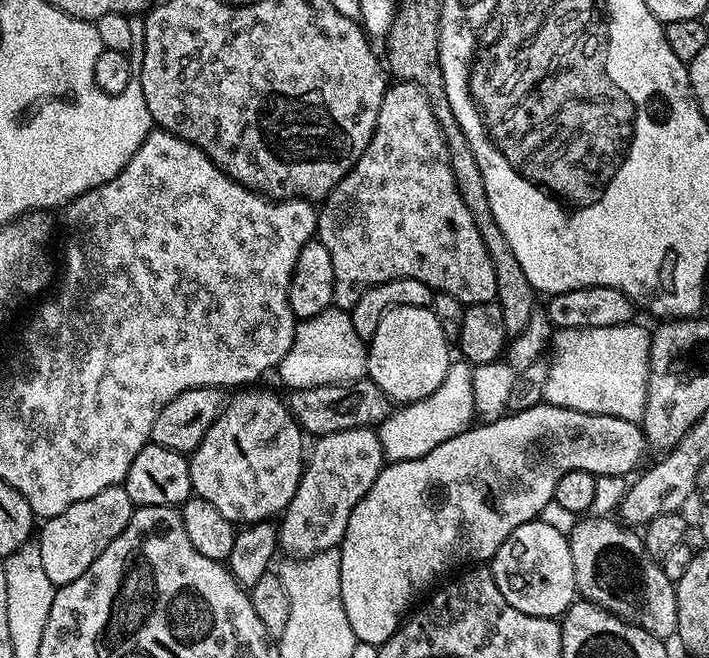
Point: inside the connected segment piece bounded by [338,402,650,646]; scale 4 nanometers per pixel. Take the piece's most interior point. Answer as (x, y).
(424, 517)

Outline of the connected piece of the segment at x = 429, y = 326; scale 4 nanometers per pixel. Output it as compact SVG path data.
M398 306L383 316L378 322L378 330L374 330L372 339L367 341L368 367L367 379L373 380L386 394L393 405L413 404L438 390L442 386L442 378L446 378L446 370L450 363L448 348L450 341L442 334L442 326L438 326L438 318L434 318L431 307Z

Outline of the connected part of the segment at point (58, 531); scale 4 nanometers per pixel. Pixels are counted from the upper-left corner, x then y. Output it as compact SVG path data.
M123 486L107 488L102 494L94 494L94 498L86 498L82 502L74 502L62 510L62 514L49 516L38 528L38 543L42 554L42 566L50 577L50 582L57 586L74 582L86 570L90 570L90 562L126 530L134 511L130 494L126 494Z

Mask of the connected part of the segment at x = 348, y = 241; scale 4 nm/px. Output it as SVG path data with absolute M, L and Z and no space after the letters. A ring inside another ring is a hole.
M392 82L385 87L378 122L366 150L319 205L316 236L330 250L330 262L334 265L332 302L337 308L350 310L366 290L398 278L418 278L418 282L426 282L436 292L458 298L465 306L490 304L496 299L498 282L494 282L490 254L486 254L482 234L478 234L478 226L474 226L462 194L458 194L434 110L430 110L426 94L416 84Z

